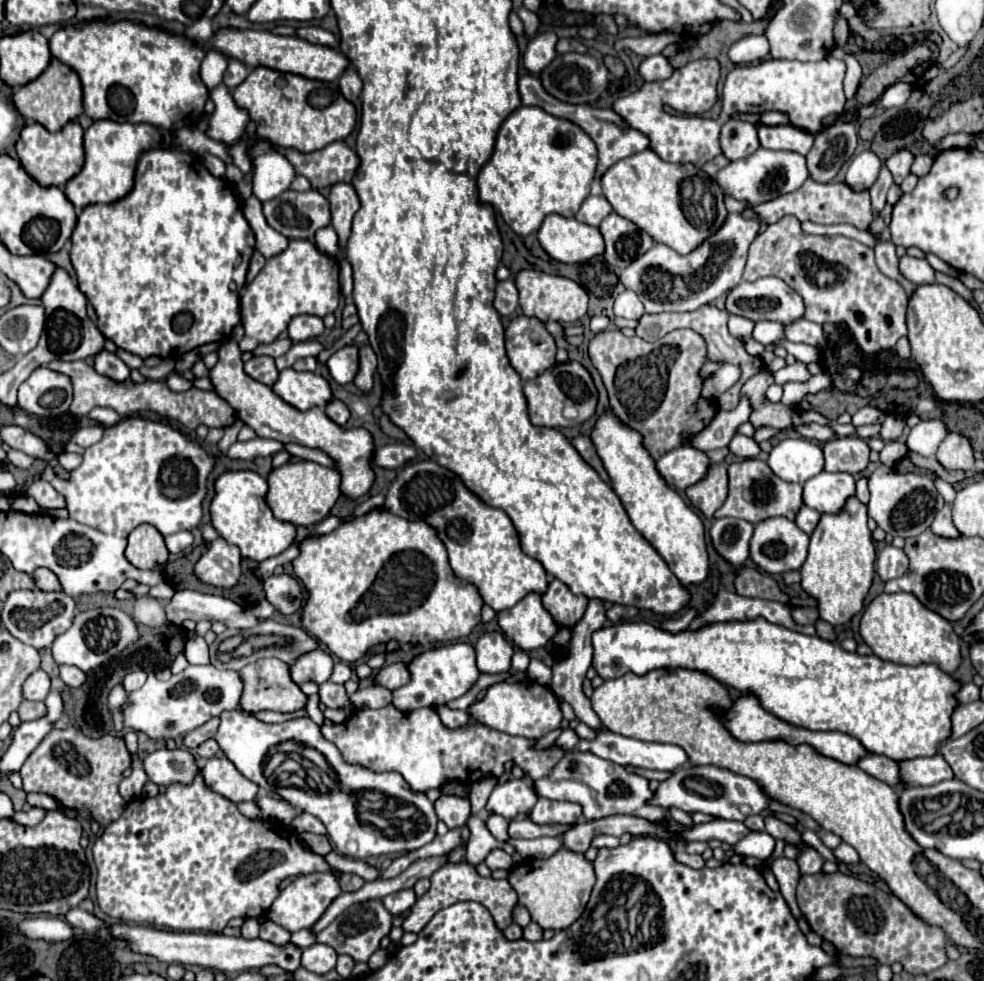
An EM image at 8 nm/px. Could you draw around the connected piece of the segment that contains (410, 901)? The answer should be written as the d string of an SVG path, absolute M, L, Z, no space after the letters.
M400 890L400 892L386 896L382 902L392 916L400 916L400 914L406 914L414 906L416 894L414 894L414 890Z

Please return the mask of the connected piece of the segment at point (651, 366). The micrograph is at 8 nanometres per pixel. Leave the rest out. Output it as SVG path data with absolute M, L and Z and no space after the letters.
M604 330L590 340L588 350L590 360L594 368L600 372L602 382L608 390L614 414L624 424L628 424L644 436L644 446L654 456L654 460L662 458L666 452L674 448L686 446L692 440L692 436L704 430L704 426L708 426L708 422L712 422L712 418L718 414L718 400L704 398L700 394L704 380L710 378L710 374L700 376L702 366L708 362L708 350L704 338L700 338L700 334L696 334L694 330L674 330L656 342L646 342L638 336L628 338L620 330Z

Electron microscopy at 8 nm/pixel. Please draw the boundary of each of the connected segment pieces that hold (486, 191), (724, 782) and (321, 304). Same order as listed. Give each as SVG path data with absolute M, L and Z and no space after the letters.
M520 106L500 126L494 154L478 174L480 200L492 204L516 234L526 236L536 232L542 220L552 212L558 212L566 218L578 212L580 204L590 194L590 184L596 176L596 164L598 164L596 144L580 126L576 126L570 120L556 118L538 106Z
M682 766L678 768L666 782L660 782L656 794L654 794L654 804L660 804L664 808L676 806L688 814L702 812L714 818L724 818L724 820L744 820L752 814L760 814L770 798L758 788L758 784L746 776L734 774L730 770L722 770L716 766Z
M290 240L288 248L266 260L258 276L240 296L242 326L246 330L240 340L242 352L254 352L256 346L273 342L288 328L288 322L298 314L326 316L338 308L340 284L338 262L322 254L308 240Z

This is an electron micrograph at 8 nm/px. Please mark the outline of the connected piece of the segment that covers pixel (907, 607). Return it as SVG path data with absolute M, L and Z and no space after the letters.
M908 592L878 594L862 614L860 634L878 658L894 664L936 664L948 674L960 664L960 636L954 632L954 626Z

